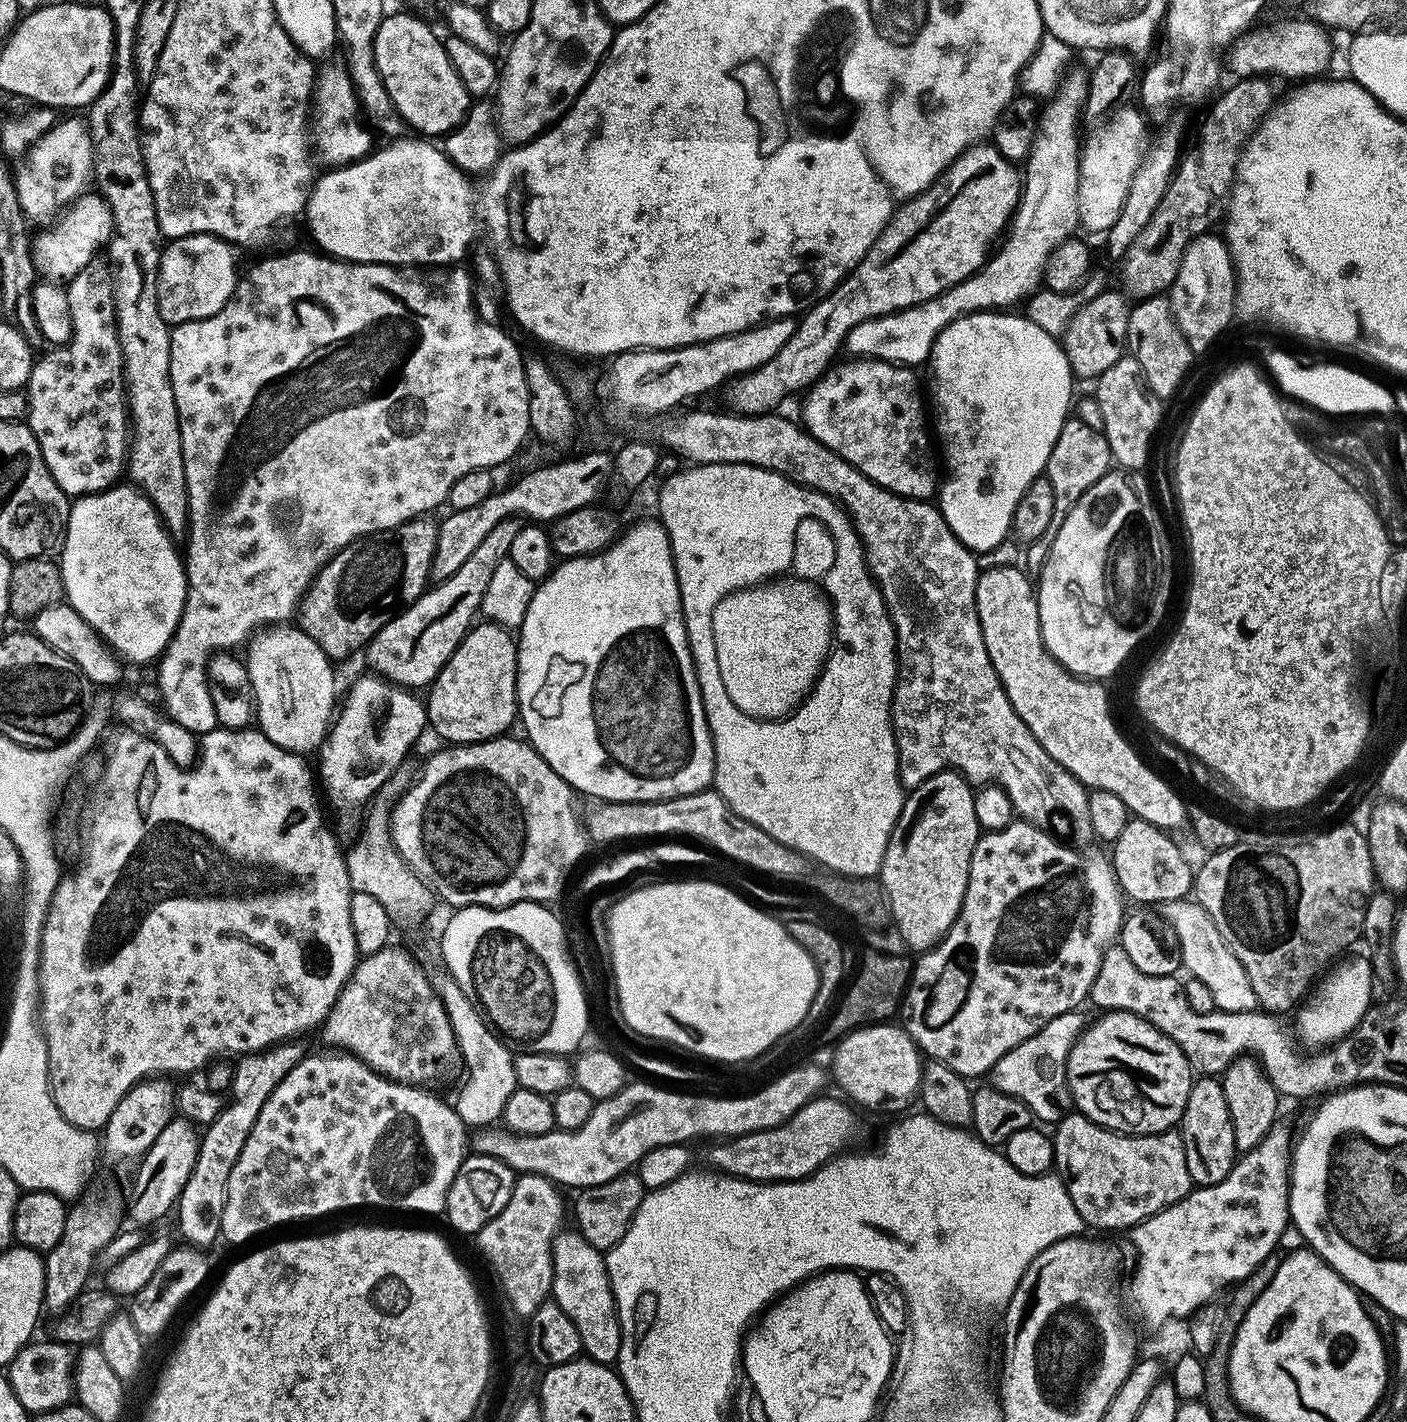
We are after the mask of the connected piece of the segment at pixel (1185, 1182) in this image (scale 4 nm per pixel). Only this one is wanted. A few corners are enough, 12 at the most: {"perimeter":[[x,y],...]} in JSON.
{"perimeter":[[1071,1111],[1055,1171],[1085,1225],[1131,1230],[1194,1185],[1179,1131]]}

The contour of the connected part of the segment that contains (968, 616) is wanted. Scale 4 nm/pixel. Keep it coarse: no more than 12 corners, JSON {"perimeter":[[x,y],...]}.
{"perimeter":[[777,414],[665,415],[692,466],[749,464],[852,517],[896,631],[900,785],[1006,790],[1091,841],[1089,789],[986,654],[976,556]]}

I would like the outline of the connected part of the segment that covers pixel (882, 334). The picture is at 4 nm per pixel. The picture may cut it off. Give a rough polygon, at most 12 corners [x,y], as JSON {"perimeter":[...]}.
{"perimeter":[[1085,73],[1039,113],[1020,205],[970,278],[846,337],[917,366],[940,331],[1041,287],[1080,223]]}

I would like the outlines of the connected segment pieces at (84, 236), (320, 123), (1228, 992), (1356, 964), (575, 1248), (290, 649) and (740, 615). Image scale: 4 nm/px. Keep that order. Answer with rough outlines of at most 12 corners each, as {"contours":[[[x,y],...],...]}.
{"contours":[[[99,194],[69,204],[31,241],[37,273],[71,278],[112,239]],[[325,63],[314,89],[314,144],[328,166],[364,159],[373,129],[351,74]],[[1188,898],[1159,905],[1187,975],[1222,1012],[1257,1011],[1218,926]],[[1368,958],[1341,959],[1311,989],[1295,1035],[1335,1044],[1374,1003]],[[552,1242],[551,1299],[587,1359],[615,1365],[620,1319],[603,1251]],[[299,626],[246,645],[254,720],[315,753],[338,704],[333,661]],[[811,581],[729,593],[711,615],[727,697],[783,719],[834,638]]]}

